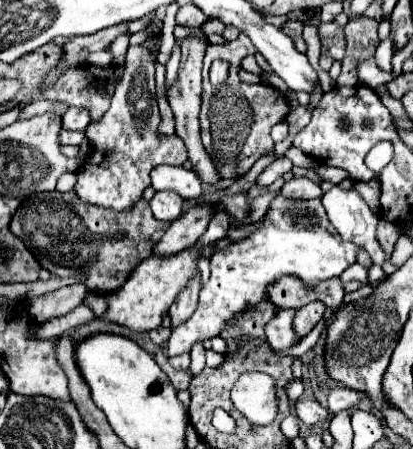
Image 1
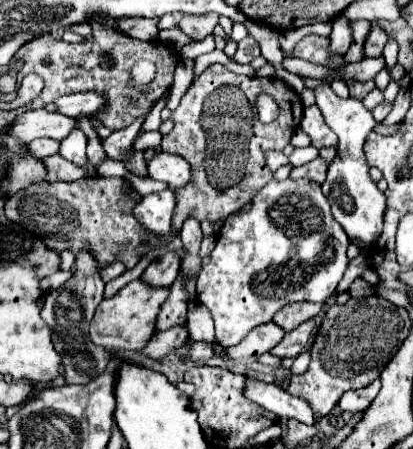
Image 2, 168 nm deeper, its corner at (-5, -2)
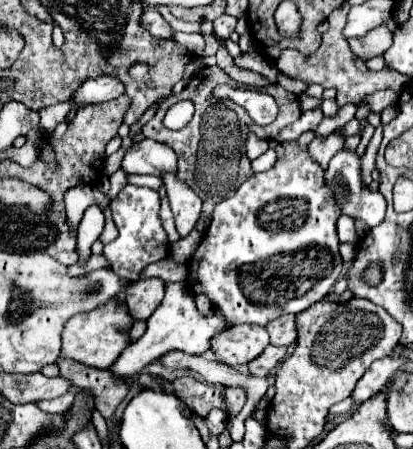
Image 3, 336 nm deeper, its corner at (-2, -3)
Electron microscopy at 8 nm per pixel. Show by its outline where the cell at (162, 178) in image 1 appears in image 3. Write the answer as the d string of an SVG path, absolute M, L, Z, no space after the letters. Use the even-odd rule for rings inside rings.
M143 138L141 142L133 142L133 146L125 150L121 168L125 174L161 176L161 170L177 170L177 156L173 154L173 150L169 150L169 146Z

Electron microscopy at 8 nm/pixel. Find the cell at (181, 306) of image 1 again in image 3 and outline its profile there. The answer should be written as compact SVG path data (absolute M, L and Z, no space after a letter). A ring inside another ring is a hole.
M163 172L163 186L167 190L169 206L181 238L185 238L197 224L201 214L201 198L177 178L177 172Z

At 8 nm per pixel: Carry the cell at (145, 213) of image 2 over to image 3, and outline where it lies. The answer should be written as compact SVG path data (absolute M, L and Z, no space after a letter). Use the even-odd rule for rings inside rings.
M127 184L117 198L109 204L113 222L119 230L119 236L105 244L103 248L103 256L111 262L111 268L115 274L121 274L123 278L129 278L129 282L137 282L141 278L141 272L145 270L145 266L163 260L169 254L169 242L167 242L167 234L161 226L161 218L159 218L159 206L161 206L161 198L157 192L143 188L143 186L133 186Z

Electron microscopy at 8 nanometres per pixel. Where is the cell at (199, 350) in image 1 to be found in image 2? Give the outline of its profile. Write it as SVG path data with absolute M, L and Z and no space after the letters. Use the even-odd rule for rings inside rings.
M196 301L196 305L188 305L188 335L192 341L214 343L214 325L210 313Z

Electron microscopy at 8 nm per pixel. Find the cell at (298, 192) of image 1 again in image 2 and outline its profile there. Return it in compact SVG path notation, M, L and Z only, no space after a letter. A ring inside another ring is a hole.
M318 157L302 167L296 167L290 171L290 179L308 179L308 181L314 181L318 185L324 183L324 177L326 177L326 169L328 165Z

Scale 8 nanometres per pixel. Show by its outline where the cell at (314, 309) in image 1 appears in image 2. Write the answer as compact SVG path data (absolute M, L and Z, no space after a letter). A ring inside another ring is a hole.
M312 317L312 319L304 321L302 325L298 325L298 329L292 329L290 333L286 333L284 341L280 345L276 345L276 349L272 349L270 353L276 355L276 357L280 357L280 359L300 355L306 349L308 341L310 341L310 337L314 333L314 329L316 329L316 319Z

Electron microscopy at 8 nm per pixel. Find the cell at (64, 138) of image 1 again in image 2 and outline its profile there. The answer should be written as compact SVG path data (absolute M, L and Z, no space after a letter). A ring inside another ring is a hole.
M36 139L28 147L36 157L48 157L48 155L54 155L54 153L60 151L60 141L56 141L56 139Z

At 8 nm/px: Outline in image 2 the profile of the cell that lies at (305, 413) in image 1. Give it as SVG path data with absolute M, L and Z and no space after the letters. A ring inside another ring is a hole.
M248 377L248 387L246 387L246 397L258 405L262 405L266 411L276 413L278 417L294 417L306 425L314 425L314 413L308 401L294 397L286 393L280 385L266 385L262 381L250 379Z

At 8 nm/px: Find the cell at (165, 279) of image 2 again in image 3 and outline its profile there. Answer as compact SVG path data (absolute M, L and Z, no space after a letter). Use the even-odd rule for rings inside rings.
M143 278L127 288L125 304L133 320L147 320L149 314L161 304L163 298L163 280Z

